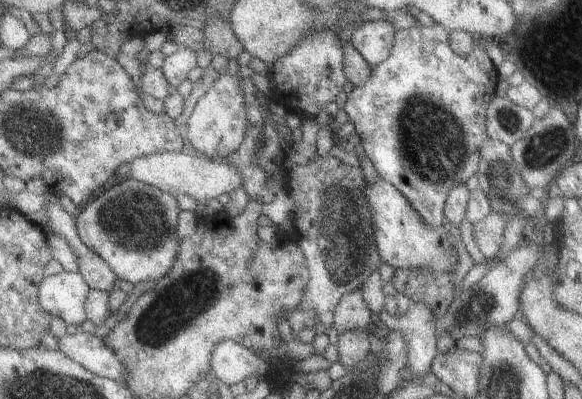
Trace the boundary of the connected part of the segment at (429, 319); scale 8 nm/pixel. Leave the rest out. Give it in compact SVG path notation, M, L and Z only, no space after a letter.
M411 302L406 313L397 314L396 317L388 319L388 328L390 331L402 335L407 350L407 366L411 370L412 378L410 382L422 383L419 379L426 371L431 371L432 361L437 355L437 334L435 325L435 315L428 305L423 302Z

